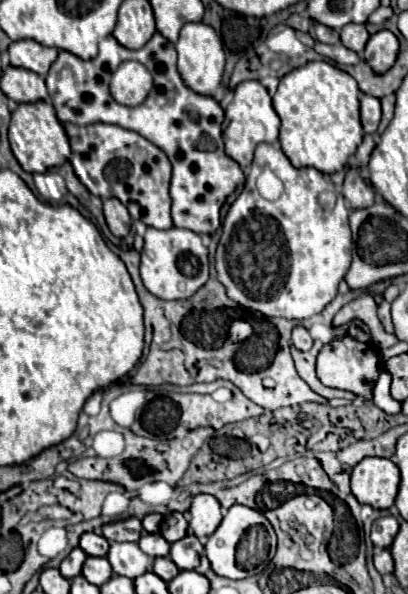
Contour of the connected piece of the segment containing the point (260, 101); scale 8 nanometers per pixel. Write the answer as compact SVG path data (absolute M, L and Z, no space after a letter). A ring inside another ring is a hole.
M244 80L234 88L234 98L226 108L226 120L222 138L226 144L226 154L234 158L242 168L250 166L256 144L260 142L276 142L280 130L280 118L272 106L272 98L268 90L258 80Z

